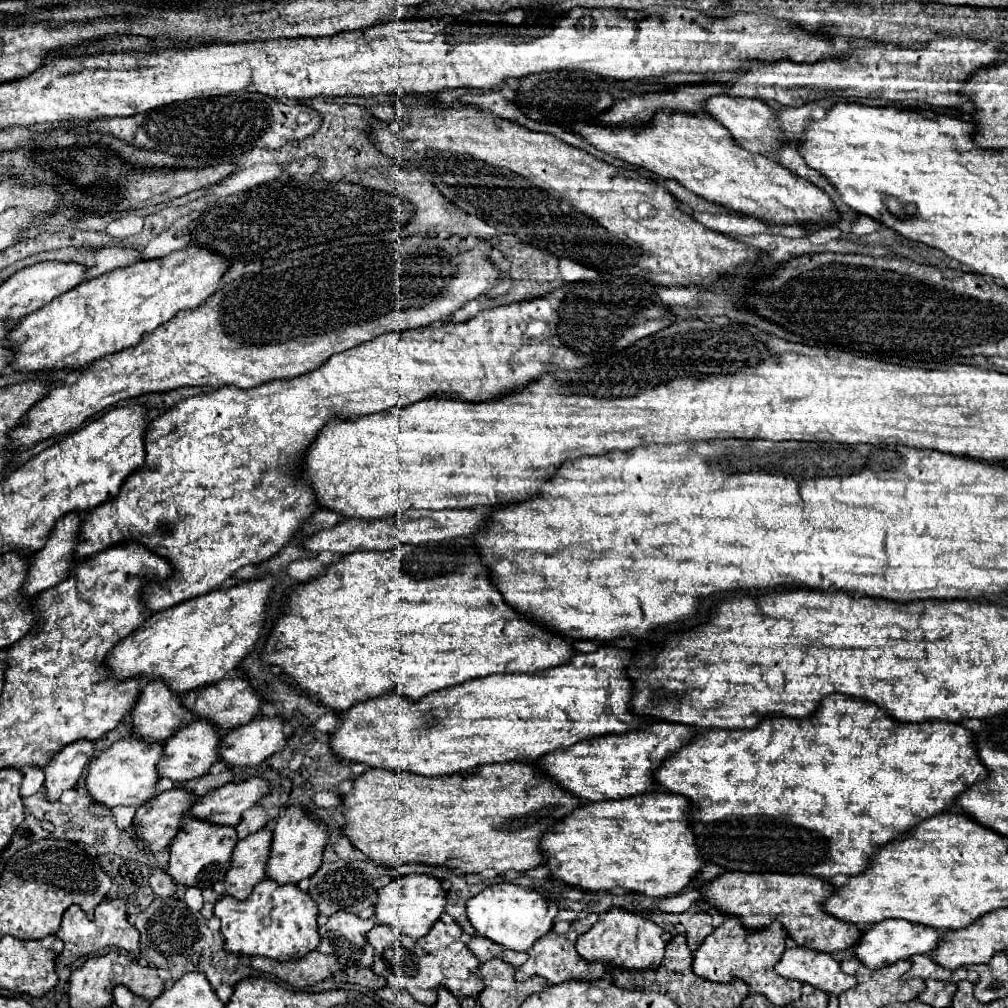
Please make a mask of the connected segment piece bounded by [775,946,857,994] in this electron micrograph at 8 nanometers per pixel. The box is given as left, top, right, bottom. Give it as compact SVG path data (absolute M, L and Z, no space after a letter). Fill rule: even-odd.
M803 946L787 948L775 966L775 972L791 980L807 982L829 994L841 994L857 984L855 976L849 976L839 968L839 960L833 954Z

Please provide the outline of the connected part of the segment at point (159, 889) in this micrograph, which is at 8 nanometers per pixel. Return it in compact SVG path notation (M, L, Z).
M155 866L151 872L151 888L161 898L167 898L175 892L175 882L171 876L167 876L167 870L161 866Z

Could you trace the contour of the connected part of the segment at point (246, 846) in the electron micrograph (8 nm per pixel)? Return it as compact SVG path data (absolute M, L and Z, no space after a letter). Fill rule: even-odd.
M257 830L239 840L233 852L231 870L225 876L225 892L237 900L245 900L257 882L265 878L265 864L271 854L273 832Z

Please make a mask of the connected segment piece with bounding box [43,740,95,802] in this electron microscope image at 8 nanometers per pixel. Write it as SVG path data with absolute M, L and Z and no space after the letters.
M77 740L57 752L57 756L45 768L45 788L47 798L51 802L59 800L61 792L73 788L87 766L89 758L95 756L95 742L93 740Z

